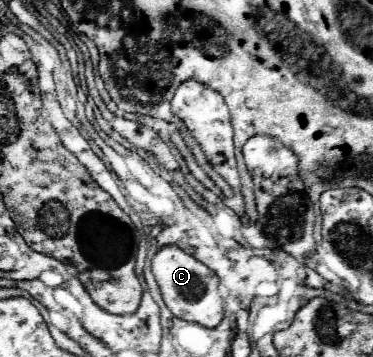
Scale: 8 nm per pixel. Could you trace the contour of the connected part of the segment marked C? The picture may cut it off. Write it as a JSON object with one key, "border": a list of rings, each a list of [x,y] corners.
{"border":[[[165,246],[161,248],[155,258],[151,260],[153,276],[159,284],[161,296],[167,304],[167,308],[181,320],[201,324],[205,328],[217,328],[219,322],[223,320],[223,310],[225,310],[225,300],[219,294],[219,278],[215,276],[213,270],[209,270],[205,264],[195,260],[191,254],[183,252],[181,248],[175,246]]]}

